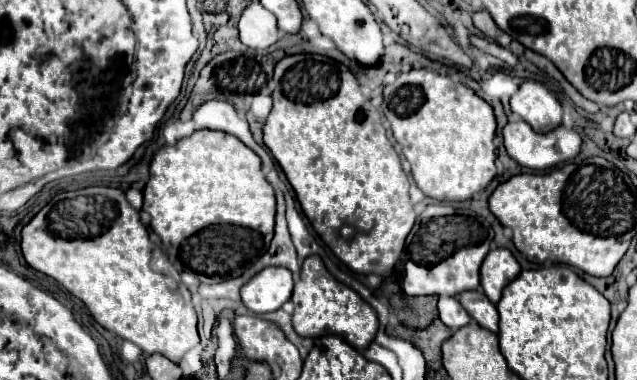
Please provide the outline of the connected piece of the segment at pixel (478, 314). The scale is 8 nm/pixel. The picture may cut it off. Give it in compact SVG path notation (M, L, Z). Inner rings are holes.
M470 290L460 294L460 302L466 308L466 312L486 330L498 332L498 310L496 306L486 298L480 290Z

